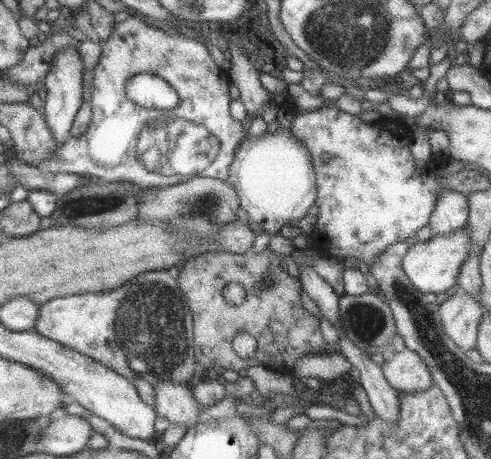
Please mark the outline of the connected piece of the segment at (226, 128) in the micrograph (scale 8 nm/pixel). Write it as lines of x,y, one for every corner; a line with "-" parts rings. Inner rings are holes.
129,16
125,20
117,23
115,32
103,43
101,60
99,60
99,64
94,70
95,91
93,91
91,98
94,106
94,117
92,118
90,129
83,136
77,136
77,138
70,137
65,145
60,145
58,153
54,155
54,158
49,158
40,164
30,164
32,168
38,169
43,174
47,172
65,172
68,174
88,175
89,177
104,182
126,181
143,189
175,185
178,182
178,177
175,175
170,177
167,173
155,174
147,172
137,162
135,146
139,130
149,120
155,119
161,121
163,118
177,117
194,122
195,124
201,124
211,136
215,135
215,138
217,138
220,144
219,154
217,154
209,166
196,176
217,178
223,181
227,180
229,166
233,162
234,153
242,139
247,136
247,123
236,121
231,117
231,113
229,113
229,102
231,102
231,98
229,97
229,90
227,90
230,84
229,75
211,59
211,55
209,55
207,47
205,47
203,42
184,36
181,33
169,35
153,25
147,25
140,18
-
143,72
166,79
181,97
181,104
177,105
174,109
159,110
143,108
131,102
126,96
126,81
134,77
135,74

